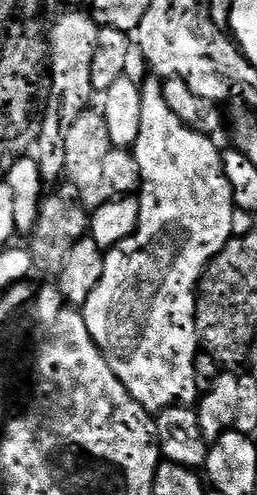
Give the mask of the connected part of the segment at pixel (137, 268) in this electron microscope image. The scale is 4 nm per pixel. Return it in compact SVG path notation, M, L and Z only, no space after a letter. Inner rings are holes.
M150 78L147 84L143 83L141 85L140 134L136 138L132 149L134 161L138 163L138 169L142 175L140 195L138 196L138 201L140 202L138 228L128 239L120 242L115 248L111 248L106 252L104 275L100 277L100 282L97 284L96 290L92 290L92 294L88 294L88 302L81 305L80 308L84 322L88 326L88 334L92 334L96 346L106 356L108 366L112 366L112 374L116 374L116 378L120 378L120 382L124 382L128 394L132 394L132 398L136 398L136 402L140 402L140 406L144 406L147 412L151 414L159 414L164 409L174 405L190 406L199 399L200 393L196 388L194 369L194 363L200 353L200 341L198 339L198 331L196 330L198 284L202 281L202 275L206 273L206 268L210 264L210 261L216 258L216 254L220 254L220 250L224 250L224 246L234 236L232 220L236 211L233 188L225 176L223 149L218 149L214 145L215 141L211 137L205 136L203 132L198 132L195 128L191 128L189 124L185 124L174 113L172 106L168 106L168 102L162 93L162 86L163 81L158 78Z

